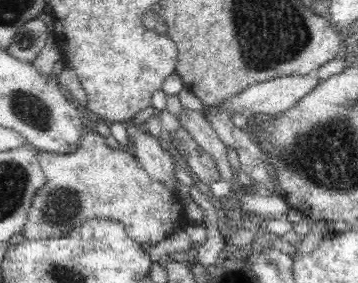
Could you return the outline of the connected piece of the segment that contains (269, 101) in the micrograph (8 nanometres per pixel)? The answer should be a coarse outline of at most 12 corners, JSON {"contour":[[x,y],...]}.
{"contour":[[317,74],[281,76],[204,106],[231,117],[281,113],[317,85]]}

